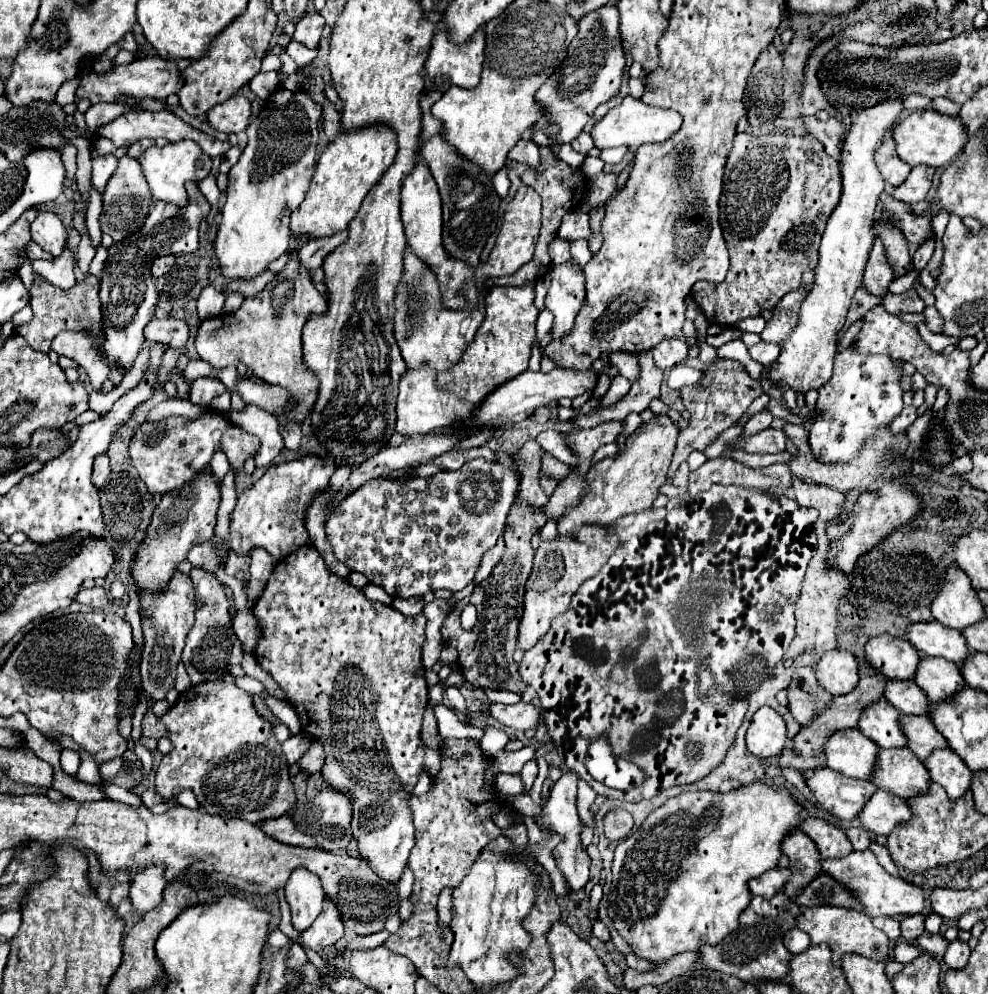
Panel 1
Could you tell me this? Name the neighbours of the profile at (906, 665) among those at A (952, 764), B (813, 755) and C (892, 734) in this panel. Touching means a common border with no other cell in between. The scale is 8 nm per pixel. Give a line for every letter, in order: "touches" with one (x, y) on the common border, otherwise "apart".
A: apart
B: touches (883, 675)
C: apart

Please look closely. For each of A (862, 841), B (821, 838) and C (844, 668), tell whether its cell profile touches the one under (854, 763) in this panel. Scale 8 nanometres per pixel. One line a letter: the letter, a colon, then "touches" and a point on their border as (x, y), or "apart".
A: apart
B: apart
C: apart

